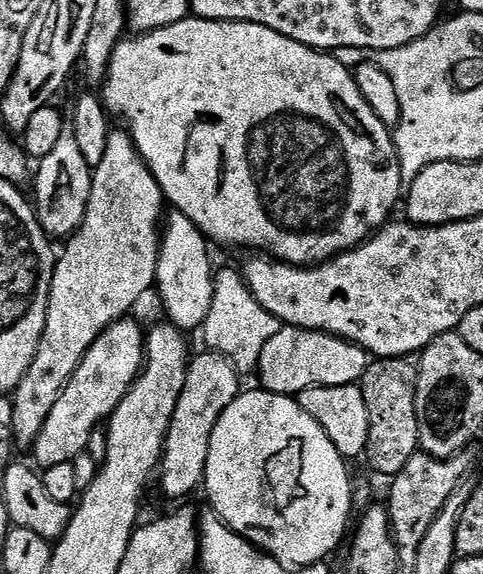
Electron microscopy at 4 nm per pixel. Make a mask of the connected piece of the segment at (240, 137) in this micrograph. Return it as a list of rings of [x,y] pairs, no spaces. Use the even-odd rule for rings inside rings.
[[[188,17],[179,23],[139,34],[134,38],[138,40],[130,38],[134,37],[123,38],[112,53],[106,70],[106,82],[100,87],[102,105],[115,120],[123,119],[130,126],[128,134],[134,140],[134,148],[150,168],[165,202],[191,219],[207,240],[214,242],[215,239],[226,247],[255,247],[258,250],[255,252],[265,252],[267,256],[283,263],[309,267],[351,251],[353,247],[365,243],[379,227],[386,226],[393,216],[390,214],[394,206],[397,203],[399,206],[404,195],[401,171],[395,159],[394,140],[387,124],[382,123],[364,101],[352,71],[340,65],[331,54],[300,45],[300,41],[292,41],[276,33],[276,29],[268,29],[259,23],[224,23],[197,17]]]

